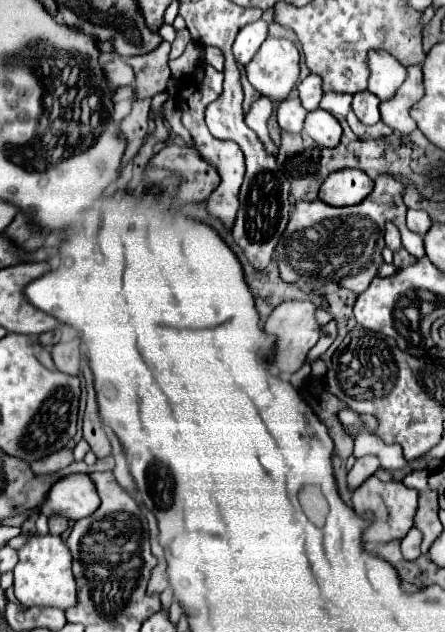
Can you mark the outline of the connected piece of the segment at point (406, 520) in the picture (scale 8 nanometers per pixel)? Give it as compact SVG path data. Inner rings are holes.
M376 475L368 477L352 495L352 505L358 513L374 511L374 523L366 529L366 543L386 543L394 539L406 537L406 533L414 527L414 515L418 511L418 491L402 485L400 481L384 483Z

